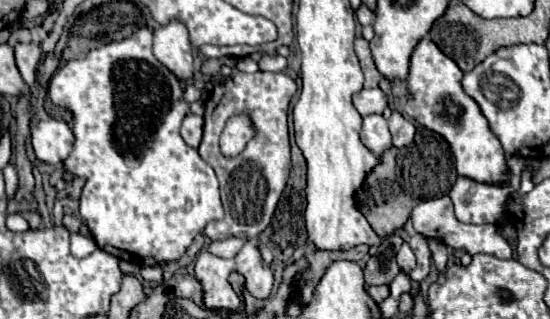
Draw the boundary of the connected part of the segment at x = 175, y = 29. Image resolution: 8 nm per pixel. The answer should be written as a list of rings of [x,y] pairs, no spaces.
[[[172,21],[154,29],[154,55],[180,81],[192,81],[192,47],[182,23]]]

